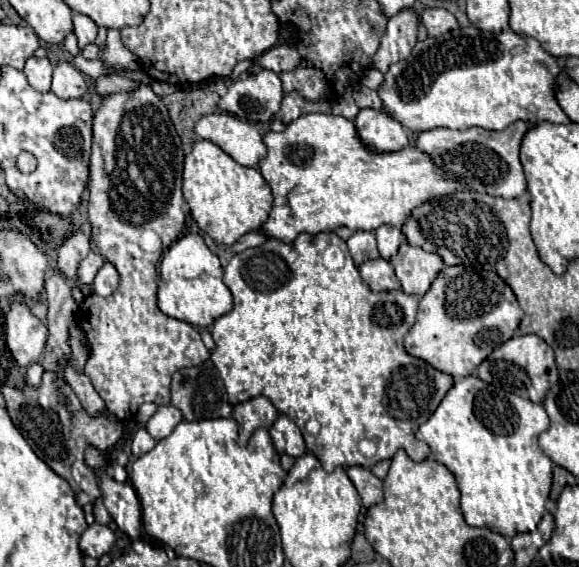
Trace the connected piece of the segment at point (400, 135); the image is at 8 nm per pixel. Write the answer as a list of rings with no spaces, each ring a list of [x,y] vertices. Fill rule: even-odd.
[[[361,109],[355,117],[355,127],[363,143],[375,151],[399,151],[409,145],[405,127],[385,111]]]

